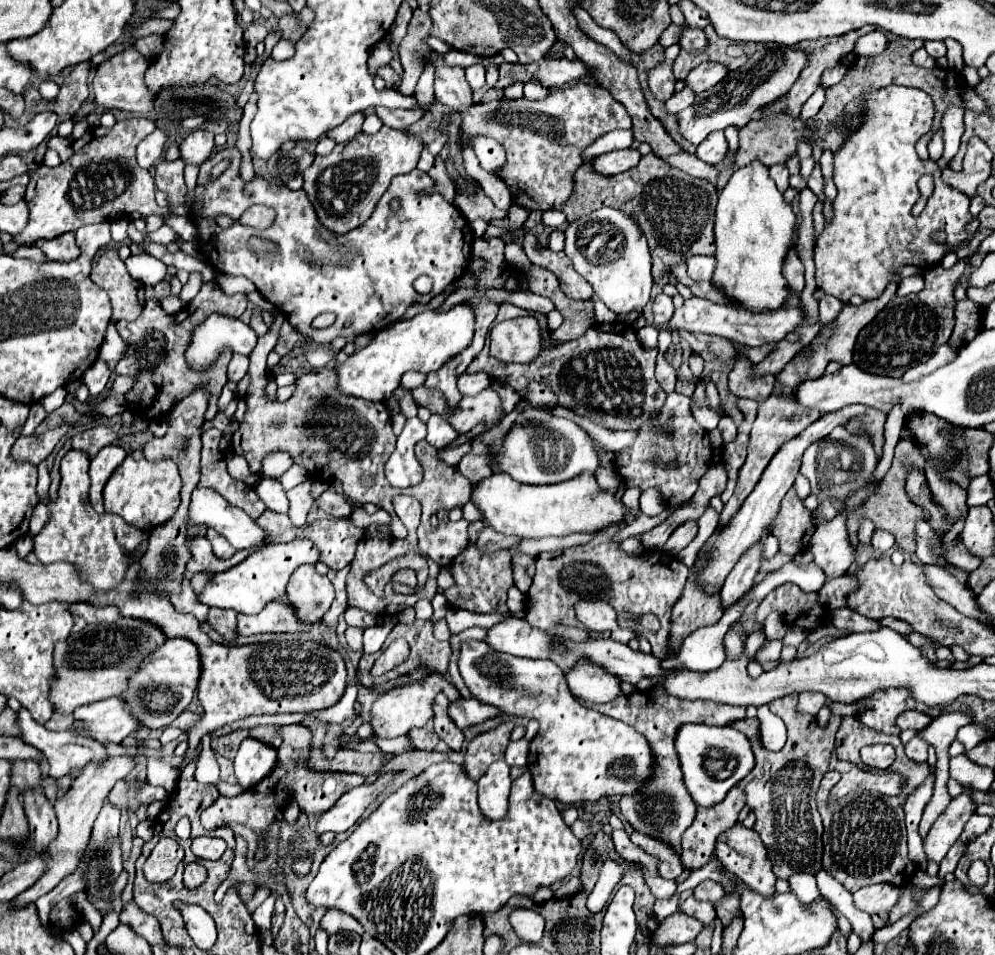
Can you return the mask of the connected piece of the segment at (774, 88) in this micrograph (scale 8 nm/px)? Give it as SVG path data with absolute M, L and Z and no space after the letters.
M770 47L756 51L746 61L746 65L742 65L736 71L730 71L722 81L718 81L708 91L698 93L694 103L678 113L680 133L690 143L700 145L706 139L706 135L716 129L726 129L728 125L744 127L752 119L756 109L774 103L776 99L780 99L790 91L790 87L798 81L798 75L806 63L808 63L808 53L802 49Z

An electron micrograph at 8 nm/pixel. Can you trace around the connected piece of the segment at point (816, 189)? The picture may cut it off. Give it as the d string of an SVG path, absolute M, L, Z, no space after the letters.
M815 166L808 181L807 187L810 188L817 196L824 191L824 179L819 166Z

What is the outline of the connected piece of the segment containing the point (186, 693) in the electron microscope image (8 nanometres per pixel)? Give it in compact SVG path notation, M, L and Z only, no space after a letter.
M166 639L162 647L158 647L148 661L142 663L142 667L132 675L128 691L122 693L126 703L130 705L132 713L140 719L146 727L168 727L170 721L174 721L192 701L196 687L198 687L198 675L202 673L202 663L198 659L198 647L190 643L188 639Z

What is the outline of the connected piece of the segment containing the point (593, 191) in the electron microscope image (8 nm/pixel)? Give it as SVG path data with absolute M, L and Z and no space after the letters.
M648 153L640 163L618 175L598 175L594 163L586 161L574 173L574 193L562 207L566 217L582 217L598 207L614 207L630 213L648 235L652 253L652 277L654 281L670 275L670 269L686 263L692 255L714 255L714 207L718 189L698 177L690 177L680 169L670 167L664 159Z

